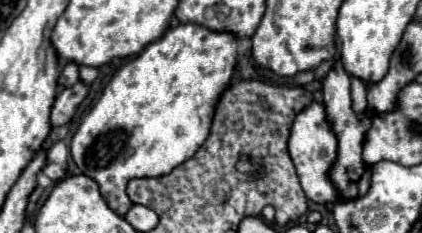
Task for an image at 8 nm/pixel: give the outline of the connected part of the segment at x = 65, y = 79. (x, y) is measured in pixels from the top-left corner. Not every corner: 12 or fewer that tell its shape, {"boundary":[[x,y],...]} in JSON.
{"boundary":[[64,64],[58,84],[70,88],[78,82],[78,66]]}

